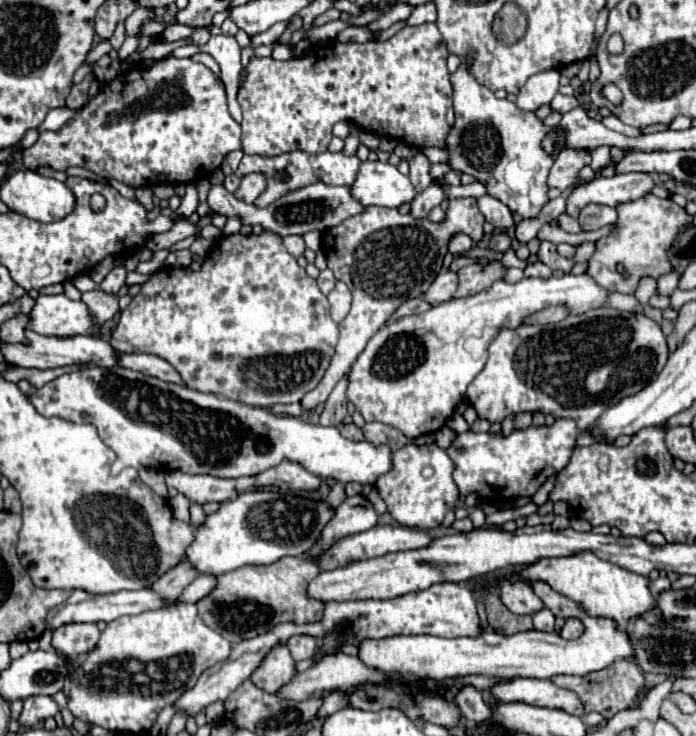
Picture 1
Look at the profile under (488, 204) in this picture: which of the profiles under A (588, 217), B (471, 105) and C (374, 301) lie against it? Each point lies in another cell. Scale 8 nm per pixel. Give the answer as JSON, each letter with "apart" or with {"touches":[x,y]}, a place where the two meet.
{"A":"apart","B":{"touches":[500,202]},"C":{"touches":[479,210]}}

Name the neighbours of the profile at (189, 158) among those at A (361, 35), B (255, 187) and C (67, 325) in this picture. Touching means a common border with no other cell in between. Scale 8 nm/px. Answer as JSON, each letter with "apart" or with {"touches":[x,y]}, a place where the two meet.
{"A":"apart","B":"apart","C":"apart"}

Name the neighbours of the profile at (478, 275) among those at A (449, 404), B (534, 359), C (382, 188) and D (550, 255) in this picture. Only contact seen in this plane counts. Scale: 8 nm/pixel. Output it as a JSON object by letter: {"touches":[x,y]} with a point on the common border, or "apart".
{"A":{"touches":[480,291]},"B":"apart","C":"apart","D":"apart"}

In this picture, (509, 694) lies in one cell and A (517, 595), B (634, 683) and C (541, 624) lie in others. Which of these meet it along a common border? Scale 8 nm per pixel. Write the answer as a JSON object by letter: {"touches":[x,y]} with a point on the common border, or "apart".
{"A":"apart","B":{"touches":[573,691]},"C":"apart"}

